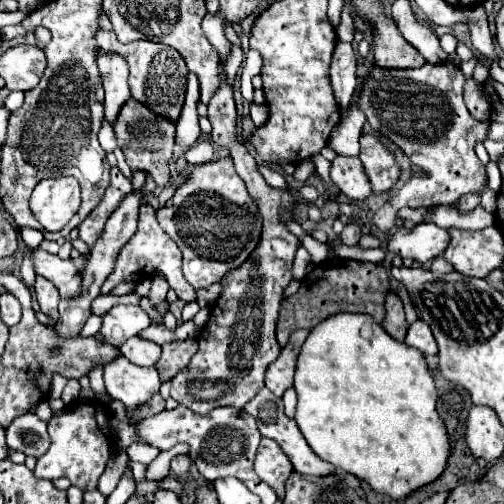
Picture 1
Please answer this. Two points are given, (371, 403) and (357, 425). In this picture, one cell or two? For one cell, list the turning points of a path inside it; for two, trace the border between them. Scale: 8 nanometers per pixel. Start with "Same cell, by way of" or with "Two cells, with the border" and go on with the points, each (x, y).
Same cell, by way of (360, 413)

